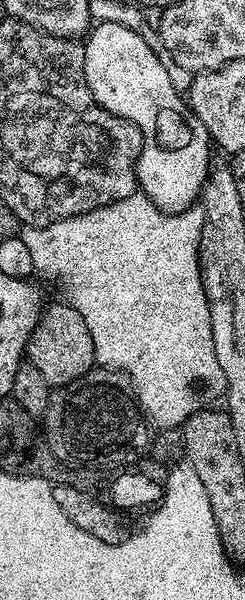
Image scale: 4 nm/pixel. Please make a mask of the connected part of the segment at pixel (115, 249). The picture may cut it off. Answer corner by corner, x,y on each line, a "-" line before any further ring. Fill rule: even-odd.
138,190
127,198
123,198
114,204
108,204
102,208
91,210
87,214
72,216
59,222
51,222
42,228
25,226
20,229
19,235
27,250
31,254
34,273
39,277
46,276
47,279
57,279
61,283
61,288
65,291
64,299
74,306
86,306
93,304
93,316
91,315
91,342
95,346
95,361
100,364
117,364
117,368
129,368
133,372
133,380
137,380
137,392
141,392
141,401
145,403
145,408
149,408
149,421
158,430
165,428
180,429
185,423
185,412
193,412
193,404
197,404
197,392
193,392
193,384
197,380
205,380
209,384
209,389
214,393
218,391
219,382
223,381
223,370
219,370
219,362
215,358
215,346
213,345
213,331
211,330
211,310
203,290
201,281
201,231
205,215
199,206
194,206
183,210
166,214
161,209
145,197
145,193

